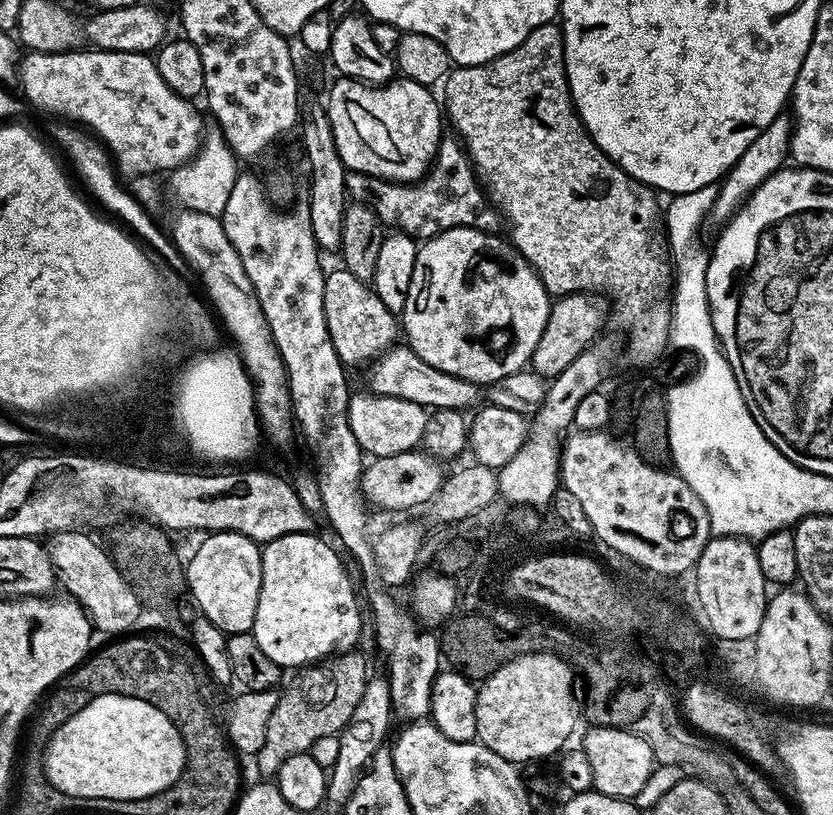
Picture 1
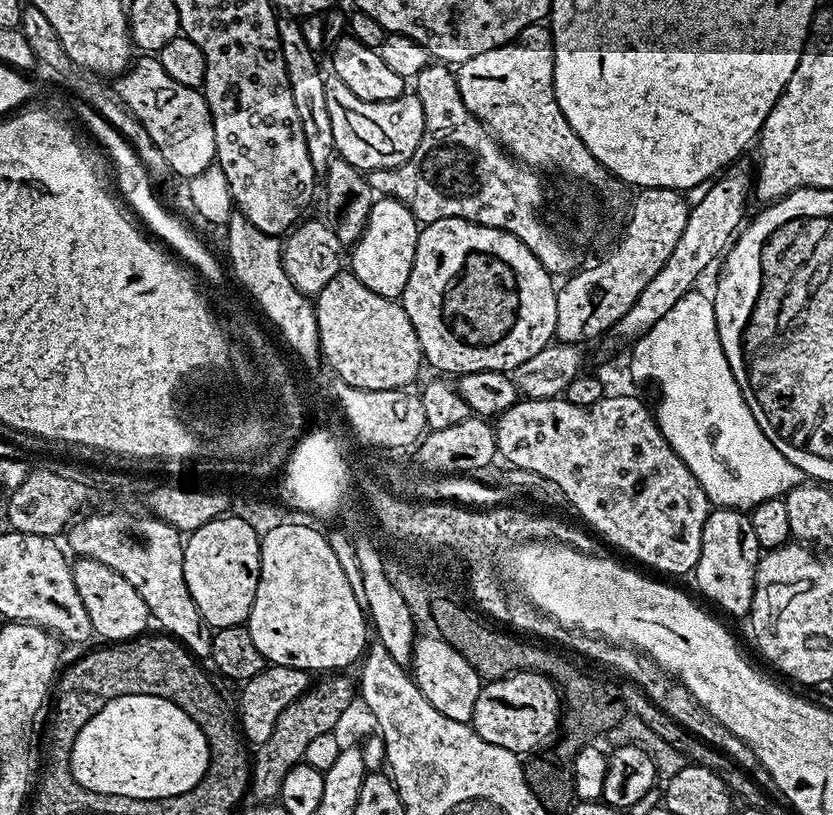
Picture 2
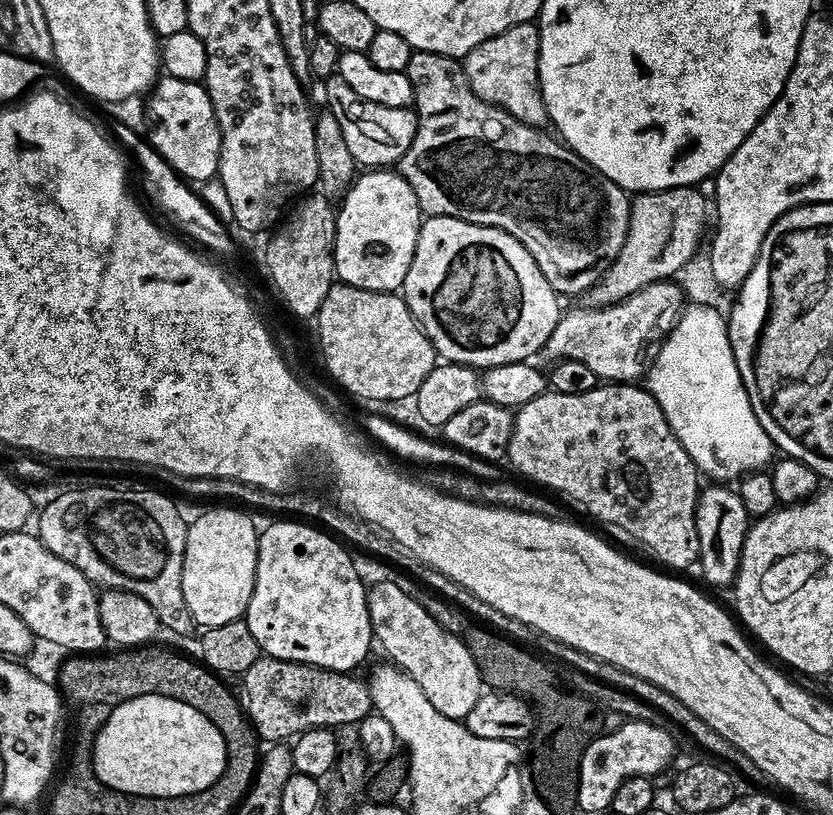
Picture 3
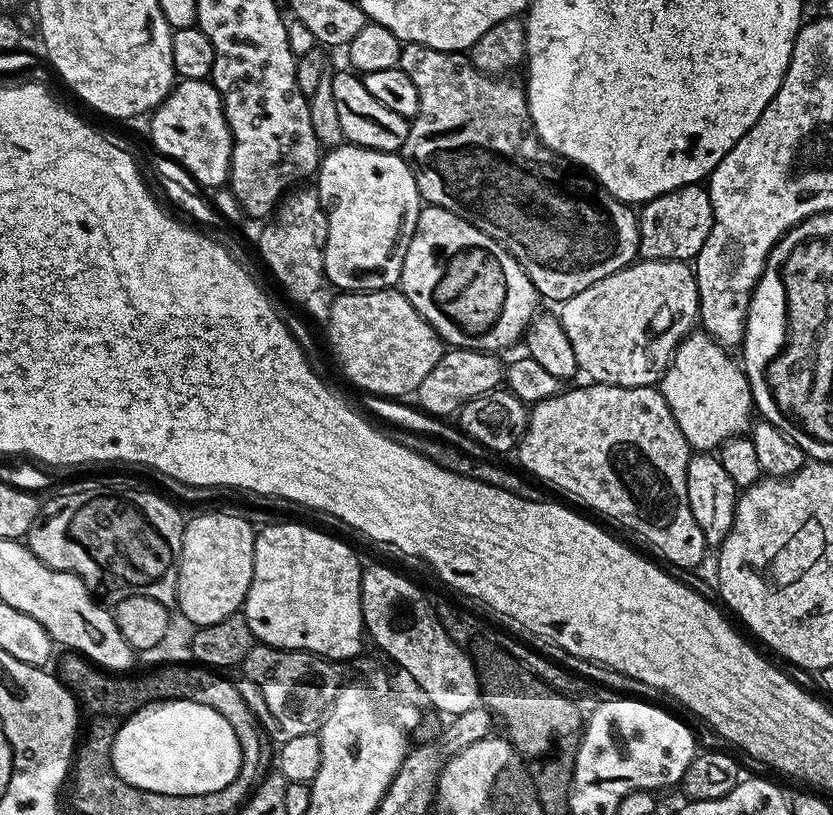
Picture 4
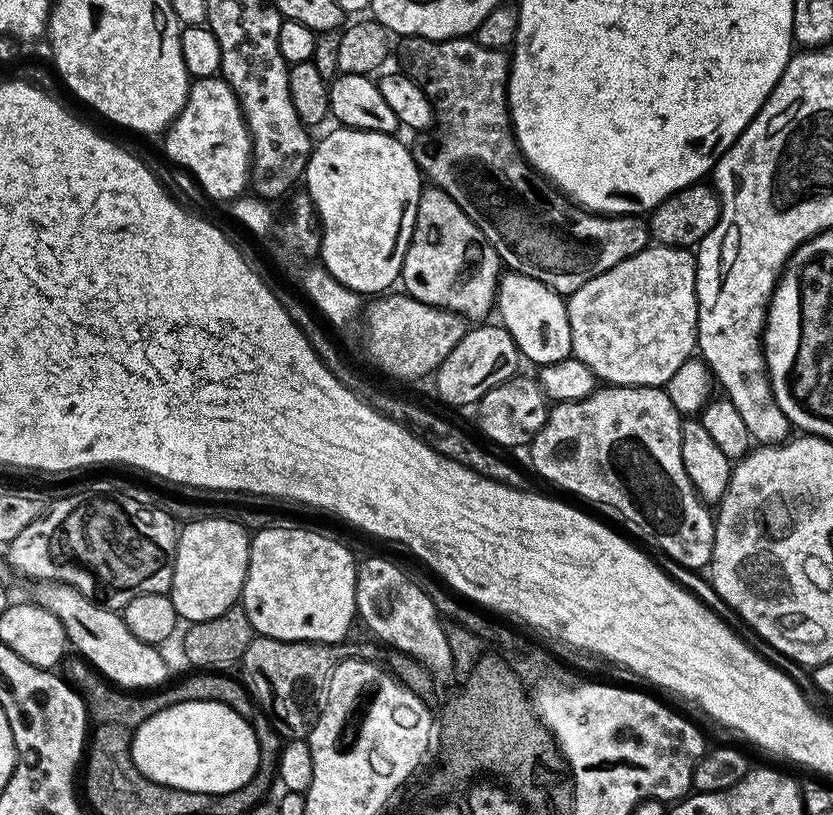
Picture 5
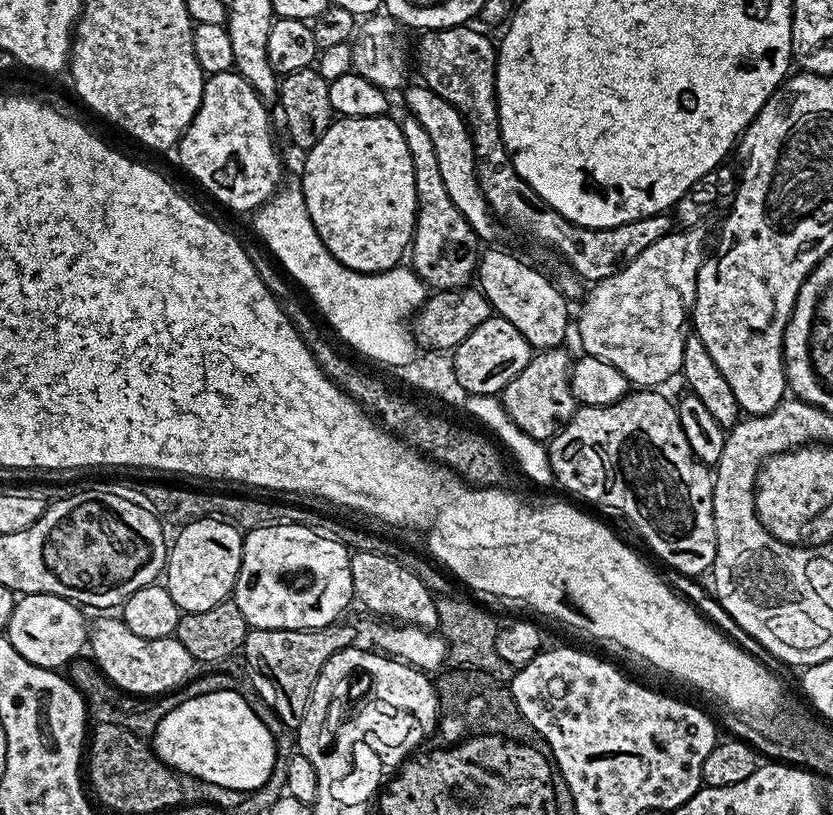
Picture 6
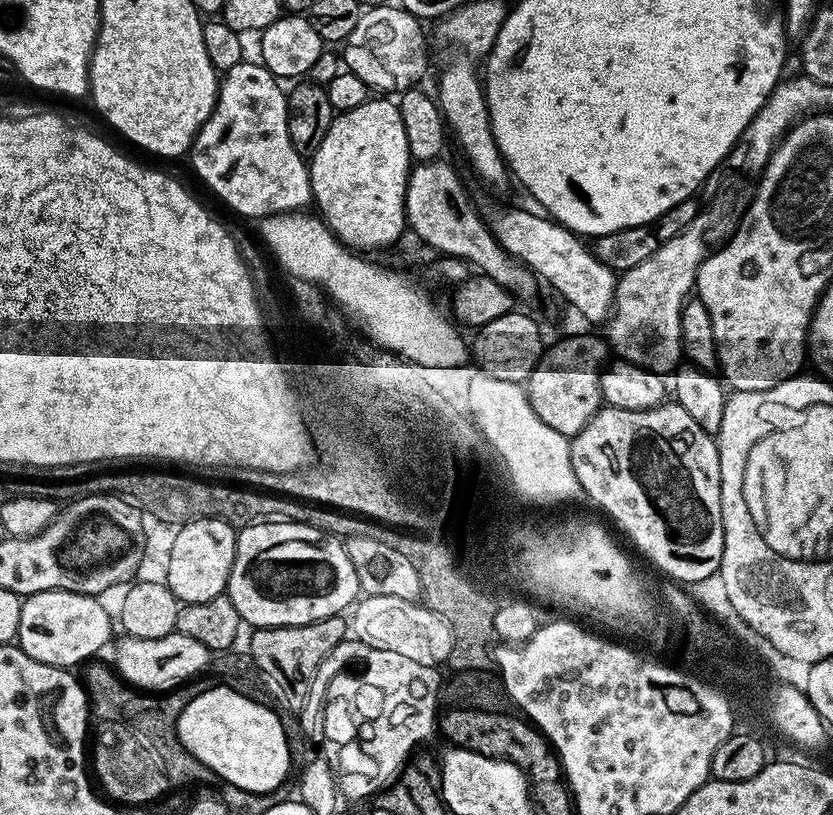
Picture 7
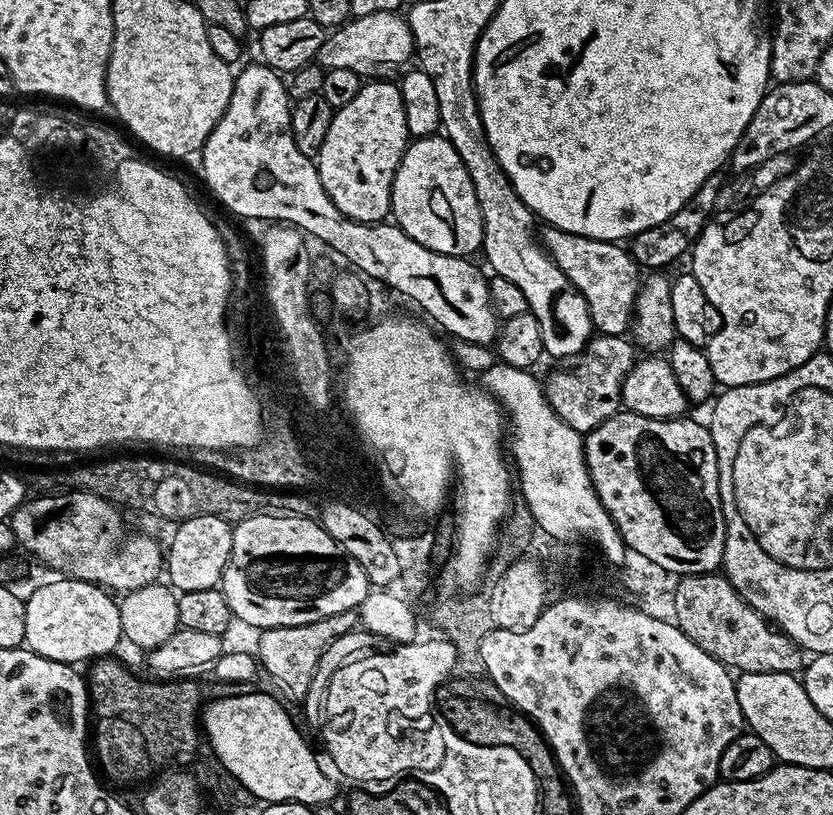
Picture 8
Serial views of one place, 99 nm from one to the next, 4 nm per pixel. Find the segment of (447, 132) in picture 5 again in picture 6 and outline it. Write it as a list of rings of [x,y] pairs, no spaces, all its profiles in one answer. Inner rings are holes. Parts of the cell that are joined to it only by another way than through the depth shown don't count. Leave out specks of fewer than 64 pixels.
[[[461,26],[459,28],[434,28],[419,33],[420,45],[414,48],[414,64],[420,67],[419,79],[425,88],[434,90],[442,98],[446,98],[464,115],[464,120],[472,134],[474,150],[476,151],[476,181],[480,184],[480,193],[484,201],[492,210],[492,215],[497,221],[509,224],[517,228],[524,236],[533,236],[540,244],[553,248],[566,263],[571,271],[581,281],[595,282],[610,278],[616,272],[621,272],[626,265],[634,262],[642,250],[654,246],[658,238],[673,231],[674,220],[671,215],[661,214],[658,216],[644,216],[641,220],[626,222],[617,228],[583,228],[577,224],[571,224],[562,214],[554,211],[541,196],[529,186],[523,178],[516,173],[514,166],[508,157],[508,151],[500,137],[500,119],[498,118],[498,106],[496,105],[496,54],[498,51],[494,40],[475,32],[472,26]]]

